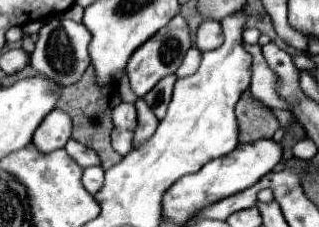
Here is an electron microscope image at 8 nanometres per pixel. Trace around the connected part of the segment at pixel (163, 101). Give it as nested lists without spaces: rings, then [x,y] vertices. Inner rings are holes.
[[[171,74],[167,78],[163,78],[151,92],[145,94],[145,102],[149,104],[149,108],[153,108],[155,116],[159,120],[165,118],[165,112],[167,112],[167,106],[169,106],[169,100],[171,100],[171,92],[173,92],[173,84],[175,84],[177,76]]]

